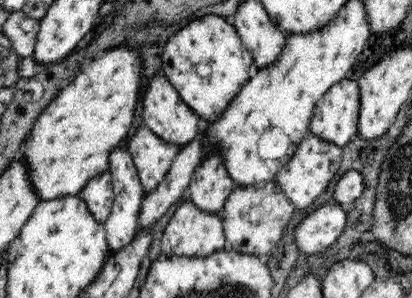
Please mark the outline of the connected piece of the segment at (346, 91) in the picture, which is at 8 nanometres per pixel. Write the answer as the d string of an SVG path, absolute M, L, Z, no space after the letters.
M345 78L339 83L334 83L328 89L327 93L316 103L309 125L309 134L339 147L347 145L353 137L357 136L359 103L358 81Z

